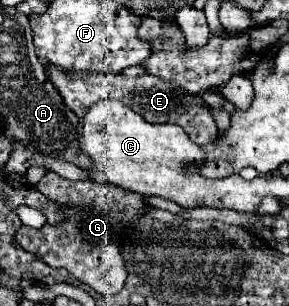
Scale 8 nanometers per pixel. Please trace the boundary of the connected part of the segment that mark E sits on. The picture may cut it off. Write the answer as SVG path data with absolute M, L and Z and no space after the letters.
M48 67L48 75L52 77L52 83L56 89L60 89L60 95L64 97L64 103L78 113L78 117L84 117L84 113L98 101L104 99L118 99L130 109L136 109L148 123L176 123L186 129L186 133L192 137L194 143L200 147L210 147L216 141L218 127L212 117L212 109L204 103L200 95L186 93L172 81L164 81L156 75L138 75L138 77L128 77L122 73L64 73L62 69L52 69Z

